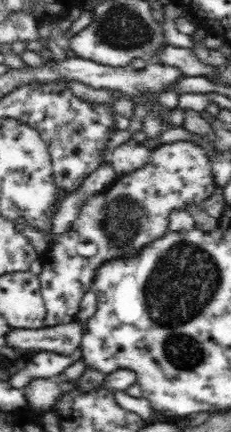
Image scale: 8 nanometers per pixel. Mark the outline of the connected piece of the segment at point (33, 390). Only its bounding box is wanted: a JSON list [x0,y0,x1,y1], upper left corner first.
[25,378,75,410]

